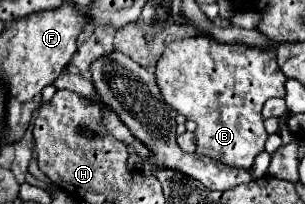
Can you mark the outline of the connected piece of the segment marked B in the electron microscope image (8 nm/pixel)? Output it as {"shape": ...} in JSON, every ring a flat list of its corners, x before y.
{"shape":[[211,36,183,38,169,44,157,62,155,76,165,102,197,122,197,154,231,168,249,168,253,158,263,152,269,134,263,126,261,108,269,98,285,96,287,82,273,50,221,44]]}

